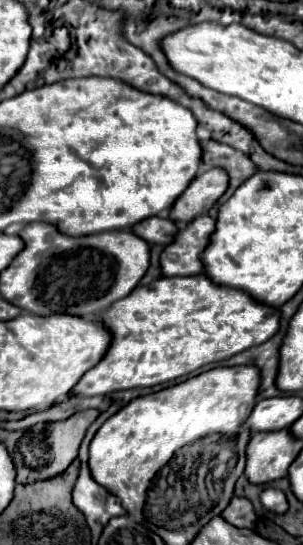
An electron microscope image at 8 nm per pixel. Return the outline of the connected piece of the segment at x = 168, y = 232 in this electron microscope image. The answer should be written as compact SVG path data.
M151 216L151 218L145 218L143 222L139 222L133 230L149 244L169 244L169 242L173 242L175 234L179 232L179 226L171 218Z

